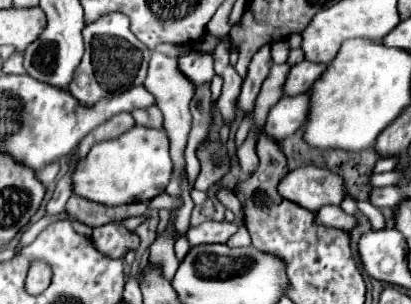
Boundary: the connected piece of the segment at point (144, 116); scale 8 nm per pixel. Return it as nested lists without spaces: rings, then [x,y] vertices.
[[[151,106],[151,108],[139,108],[139,110],[133,110],[131,112],[135,122],[139,126],[147,126],[147,128],[163,128],[163,114],[157,106]]]

